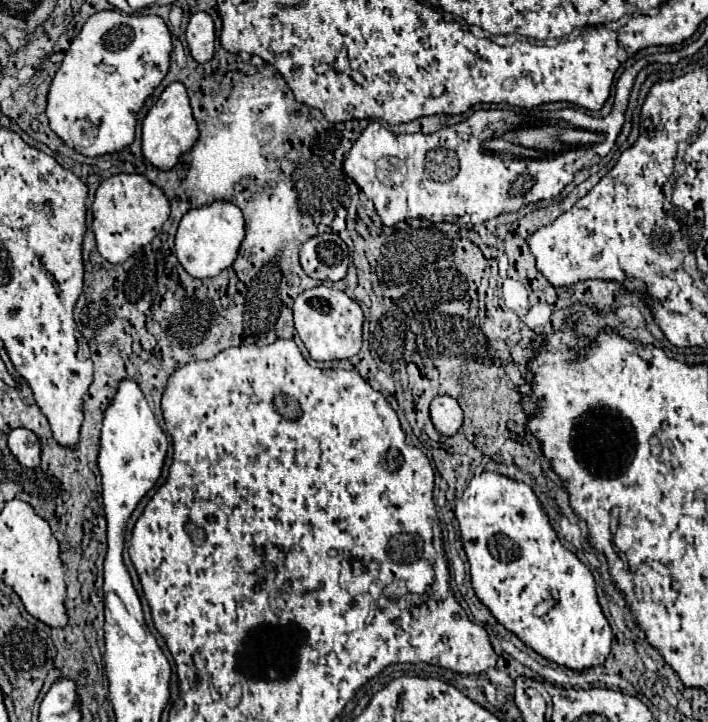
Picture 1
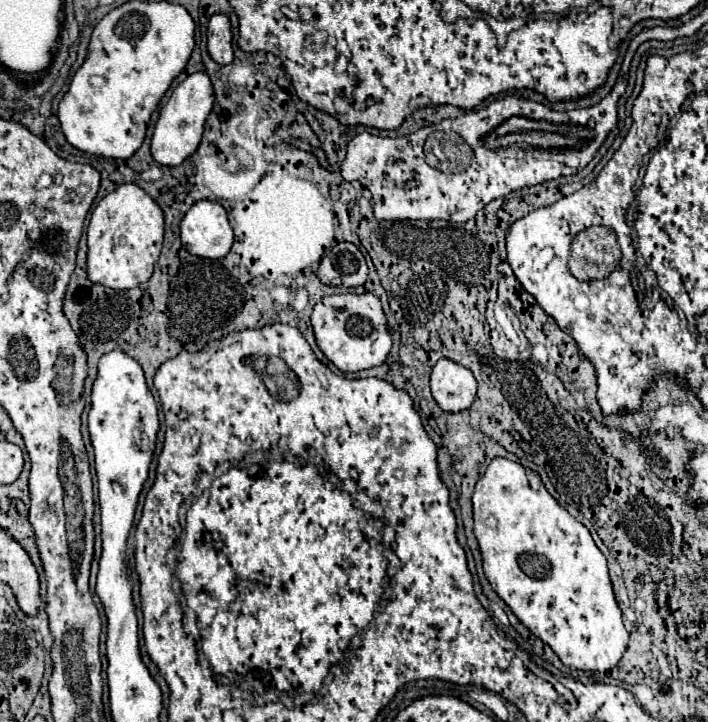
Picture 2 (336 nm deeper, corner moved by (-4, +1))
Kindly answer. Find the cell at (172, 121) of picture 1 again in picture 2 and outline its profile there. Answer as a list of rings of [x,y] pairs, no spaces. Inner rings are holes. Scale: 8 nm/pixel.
[[[192,73],[188,75],[170,95],[170,99],[166,101],[166,105],[162,105],[158,121],[156,121],[156,129],[152,135],[152,157],[156,159],[156,163],[160,165],[180,165],[186,157],[190,157],[202,139],[202,131],[204,131],[204,121],[208,117],[208,113],[212,111],[214,105],[214,91],[210,85],[210,79],[206,73]]]

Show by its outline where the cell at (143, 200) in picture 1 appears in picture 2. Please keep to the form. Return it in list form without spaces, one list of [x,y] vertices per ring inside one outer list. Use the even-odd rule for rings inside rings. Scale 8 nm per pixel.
[[[124,183],[94,209],[88,225],[88,277],[110,289],[132,289],[150,279],[164,241],[164,213],[138,185]]]

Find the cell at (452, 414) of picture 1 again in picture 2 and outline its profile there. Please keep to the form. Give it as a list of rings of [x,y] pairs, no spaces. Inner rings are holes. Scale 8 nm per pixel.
[[[440,359],[430,373],[430,389],[442,411],[460,413],[476,397],[476,379],[466,367],[450,359]]]

